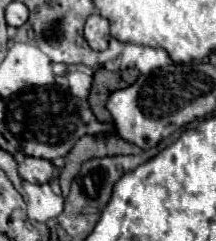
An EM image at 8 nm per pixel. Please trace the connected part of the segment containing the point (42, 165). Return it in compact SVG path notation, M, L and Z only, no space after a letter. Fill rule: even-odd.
M26 157L18 165L18 173L28 183L48 183L52 179L52 175L54 175L54 165L50 161L46 161L46 159Z

